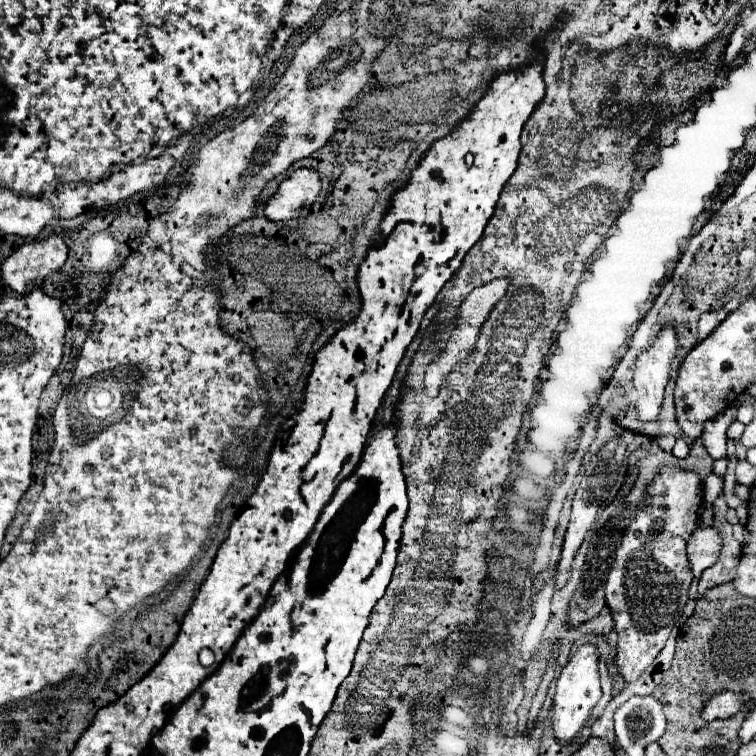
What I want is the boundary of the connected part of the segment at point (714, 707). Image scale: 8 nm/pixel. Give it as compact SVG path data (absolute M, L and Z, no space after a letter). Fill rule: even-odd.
M724 692L720 696L712 696L704 710L702 710L702 718L704 720L716 720L716 718L730 718L732 714L736 714L738 710L742 710L748 704L748 696L746 694L734 694L734 692Z

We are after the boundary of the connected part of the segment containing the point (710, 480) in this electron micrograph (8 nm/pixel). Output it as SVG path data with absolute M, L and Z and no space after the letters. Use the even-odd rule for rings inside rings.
M710 474L706 480L704 480L704 502L714 502L722 490L722 484L724 480L718 478L716 474Z

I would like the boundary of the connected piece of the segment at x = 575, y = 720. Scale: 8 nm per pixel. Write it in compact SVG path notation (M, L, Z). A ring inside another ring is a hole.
M582 644L564 666L556 682L556 696L554 696L554 708L552 708L552 730L554 730L556 740L572 742L578 736L578 732L584 728L592 708L600 700L602 688L600 688L598 658L600 658L598 648L594 644Z

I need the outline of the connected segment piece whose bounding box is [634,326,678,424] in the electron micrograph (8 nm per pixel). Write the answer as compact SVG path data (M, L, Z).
M666 326L652 348L642 352L636 360L634 388L638 392L638 400L634 406L642 424L658 420L664 402L664 388L670 380L670 364L676 354L676 344L674 330Z

